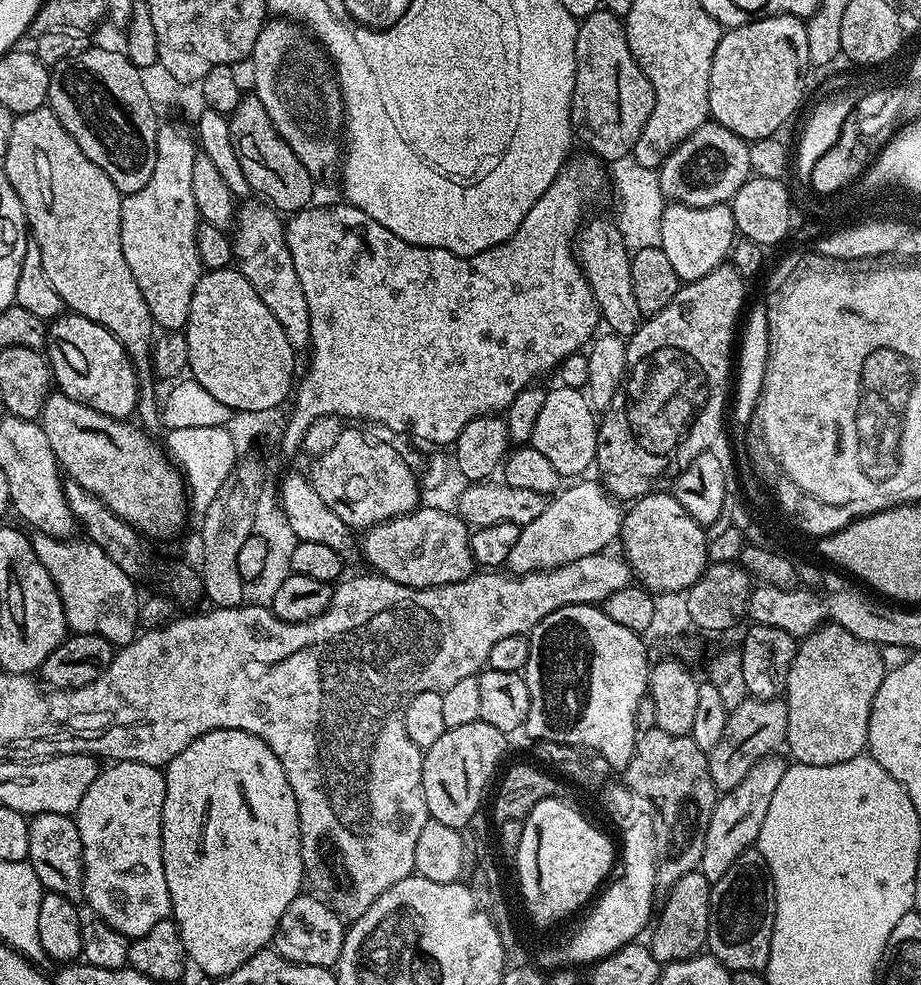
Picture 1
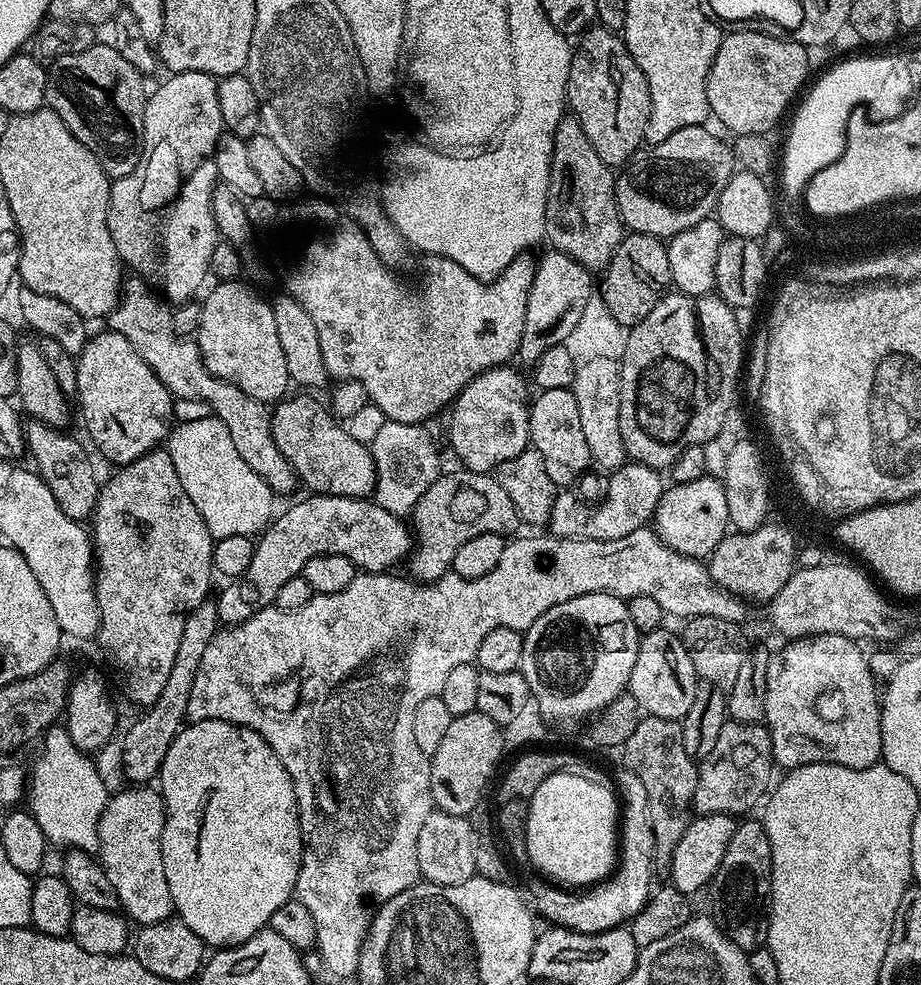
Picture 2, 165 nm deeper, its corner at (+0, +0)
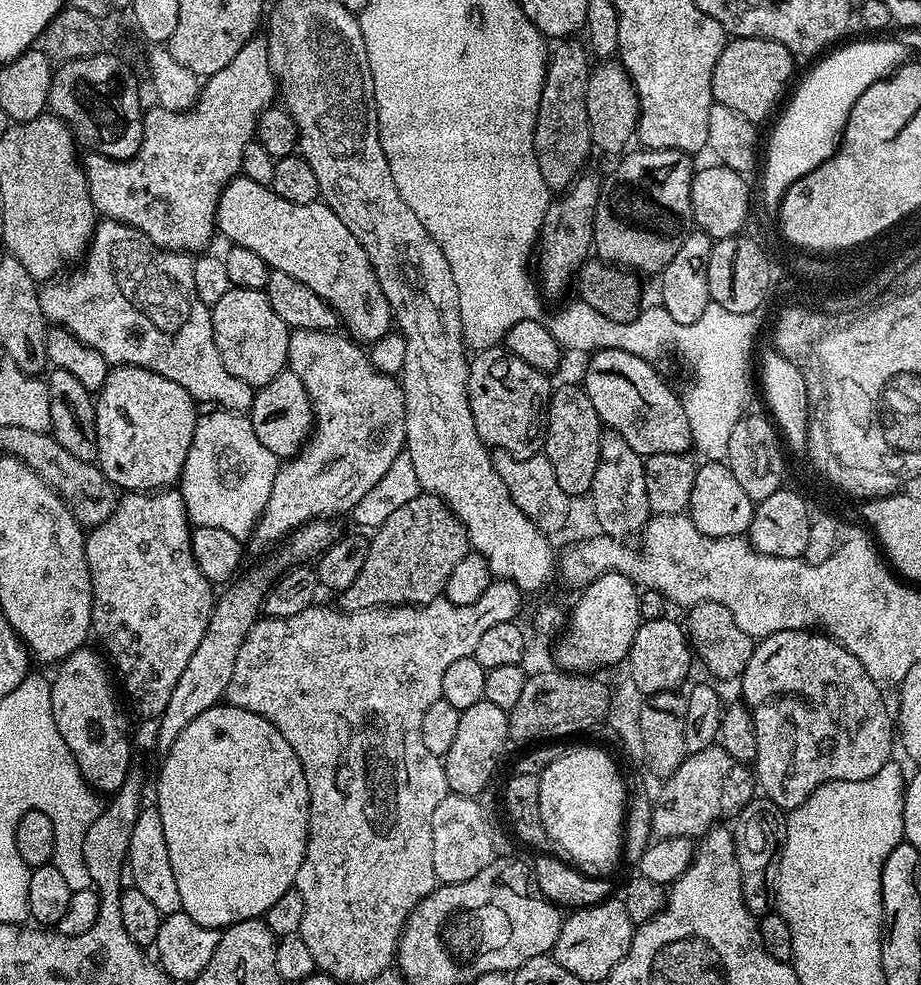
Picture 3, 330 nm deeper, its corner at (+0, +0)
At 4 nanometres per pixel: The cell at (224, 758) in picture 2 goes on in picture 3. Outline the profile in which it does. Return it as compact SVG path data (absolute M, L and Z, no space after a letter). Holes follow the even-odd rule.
M221 702L215 704L210 710L206 710L202 714L198 714L198 718L194 718L194 722L190 722L190 726L186 726L186 730L182 730L182 734L178 734L178 738L174 742L174 746L170 746L163 753L164 765L160 768L160 777L156 780L156 800L154 806L158 810L158 814L162 818L162 834L166 838L166 854L170 854L170 866L174 866L174 882L178 882L178 894L182 898L180 903L181 909L190 918L194 918L194 922L198 922L207 928L219 928L221 930L229 928L231 924L237 924L243 920L254 920L263 917L266 910L270 910L270 906L274 906L277 898L282 898L282 894L286 894L296 883L296 875L302 866L302 858L306 854L306 846L308 845L308 823L310 822L310 790L306 786L306 774L302 770L302 762L298 758L298 754L294 754L294 746L290 746L290 742L286 742L286 738L282 738L282 734L277 728L266 718L262 718L258 714L254 714L250 710L242 710L238 706Z

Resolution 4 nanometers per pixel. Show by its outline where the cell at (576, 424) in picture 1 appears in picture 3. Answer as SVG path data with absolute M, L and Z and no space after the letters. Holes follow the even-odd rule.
M579 383L564 384L561 388L559 385L553 391L548 403L548 431L544 434L542 455L548 459L550 466L554 466L558 486L566 490L569 498L587 497L591 493L604 433L598 410L594 410L594 402L590 402Z

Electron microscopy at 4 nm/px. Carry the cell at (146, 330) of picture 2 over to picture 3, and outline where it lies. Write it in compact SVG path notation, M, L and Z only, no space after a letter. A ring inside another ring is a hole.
M101 219L92 231L86 259L79 265L81 268L69 280L56 278L40 288L42 314L49 325L65 328L78 338L78 342L98 350L109 365L129 364L145 368L154 374L162 374L162 378L170 378L170 382L178 382L178 386L201 405L247 413L252 407L254 390L222 366L222 354L214 342L211 307L204 304L202 298L198 298L198 290L194 290L192 261L193 257L187 252L159 248L134 226Z

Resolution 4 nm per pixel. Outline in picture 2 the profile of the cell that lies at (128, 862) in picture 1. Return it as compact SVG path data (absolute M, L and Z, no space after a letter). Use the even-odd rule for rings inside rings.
M124 786L120 793L109 795L108 805L102 810L102 818L98 822L98 859L101 868L104 869L106 878L110 878L110 886L114 886L114 894L118 894L118 902L123 915L129 921L137 925L157 924L163 920L169 919L173 915L172 899L170 898L170 886L166 886L166 870L162 866L162 830L164 829L164 799L160 797L159 791L152 786Z

